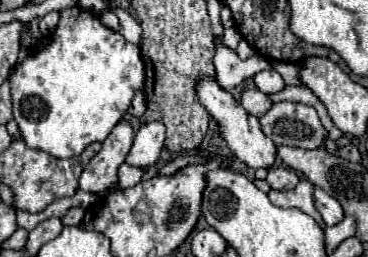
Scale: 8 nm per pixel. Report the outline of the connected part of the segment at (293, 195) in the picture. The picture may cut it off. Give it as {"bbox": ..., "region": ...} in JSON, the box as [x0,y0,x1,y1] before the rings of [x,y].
{"bbox":[269,180,323,226],"region":[[[301,180],[293,190],[271,190],[269,192],[269,198],[271,198],[272,204],[283,206],[289,205],[291,208],[297,208],[305,214],[309,214],[319,226],[323,226],[323,218],[319,214],[319,210],[315,208],[315,200],[313,200],[313,190],[315,186],[309,182],[309,180]]]}

